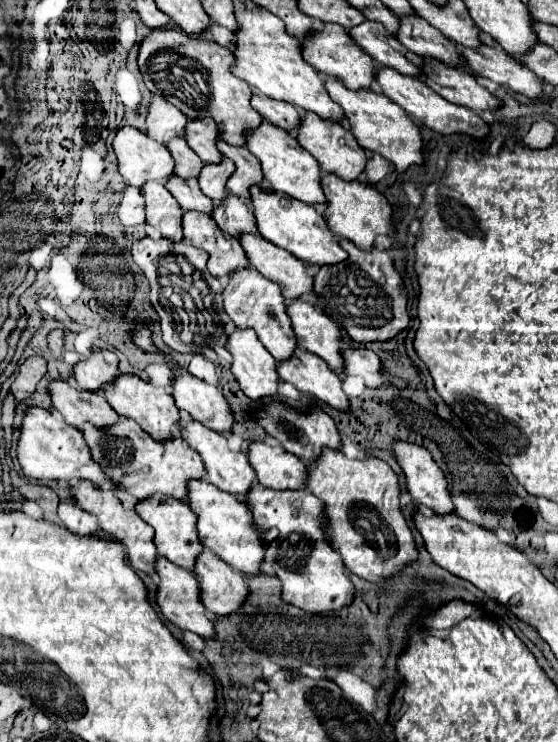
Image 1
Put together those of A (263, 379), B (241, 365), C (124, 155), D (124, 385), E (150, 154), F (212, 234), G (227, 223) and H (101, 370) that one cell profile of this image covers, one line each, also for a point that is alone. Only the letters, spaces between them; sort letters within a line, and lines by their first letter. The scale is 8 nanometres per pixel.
A B
C E
D
F
G
H

